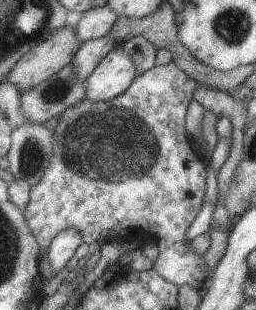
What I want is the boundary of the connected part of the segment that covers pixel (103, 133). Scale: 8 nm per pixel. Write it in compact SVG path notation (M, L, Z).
M173 60L165 65L154 65L151 69L141 73L133 78L129 87L121 92L117 97L108 99L102 102L93 102L83 99L81 103L76 103L73 106L66 107L60 114L59 123L53 128L53 155L49 159L49 167L43 173L43 177L39 179L37 185L30 187L29 205L25 207L24 214L28 220L29 227L33 235L36 237L41 245L41 257L45 255L47 247L51 245L51 241L56 237L60 231L65 227L73 227L77 229L81 235L81 242L88 245L93 241L97 243L105 243L111 239L122 239L125 235L129 235L132 231L139 231L139 233L149 233L154 237L158 245L158 254L153 262L153 269L157 271L165 279L176 286L189 285L195 289L205 288L209 282L210 276L207 275L207 267L203 267L203 255L197 255L191 249L191 243L185 241L185 233L197 216L201 203L203 203L203 195L205 195L205 177L207 176L206 165L203 157L199 154L193 144L189 141L187 130L185 129L186 107L189 102L193 100L193 91L197 89L198 83L189 79L189 76L184 73L173 63Z

